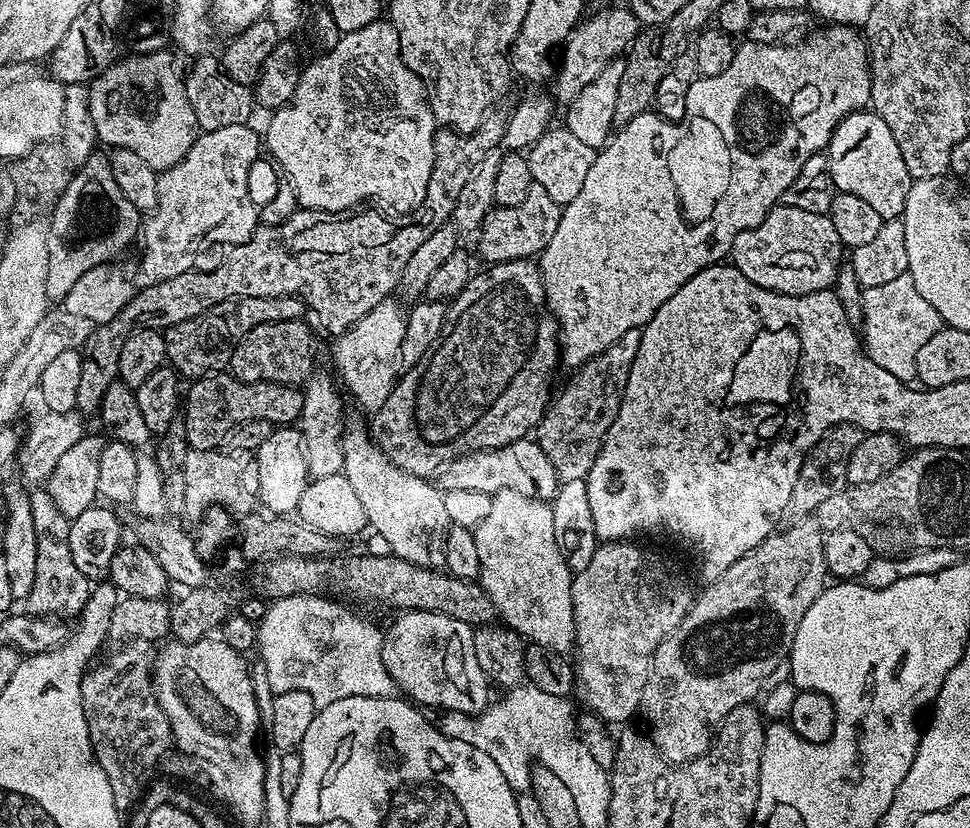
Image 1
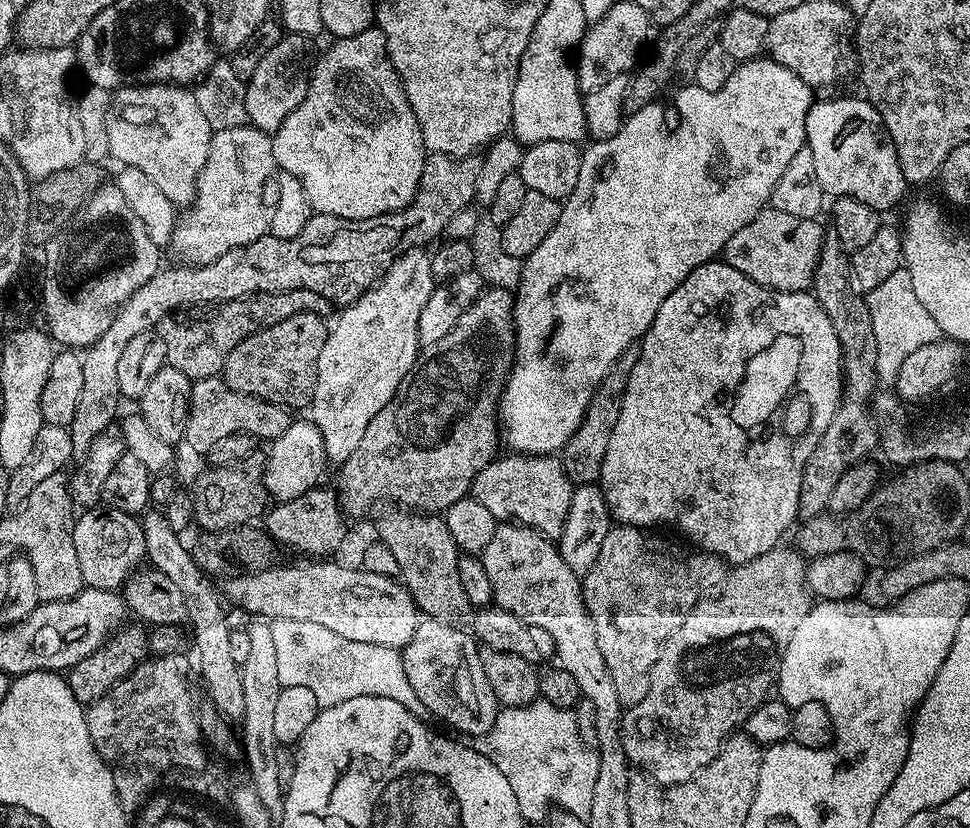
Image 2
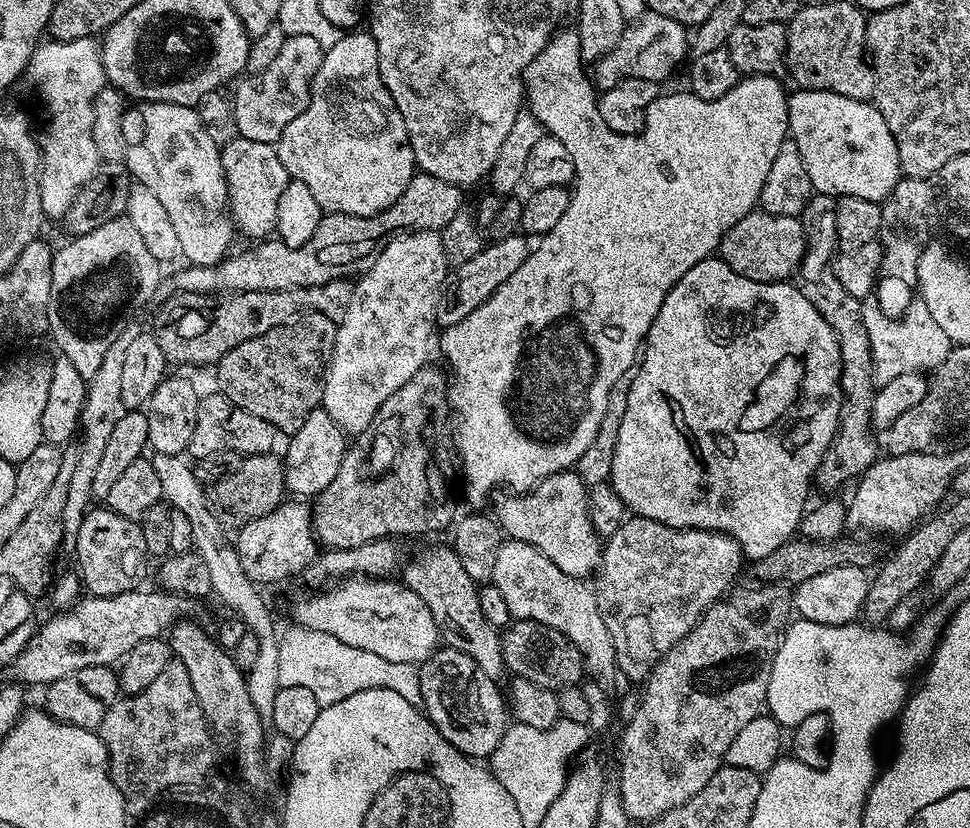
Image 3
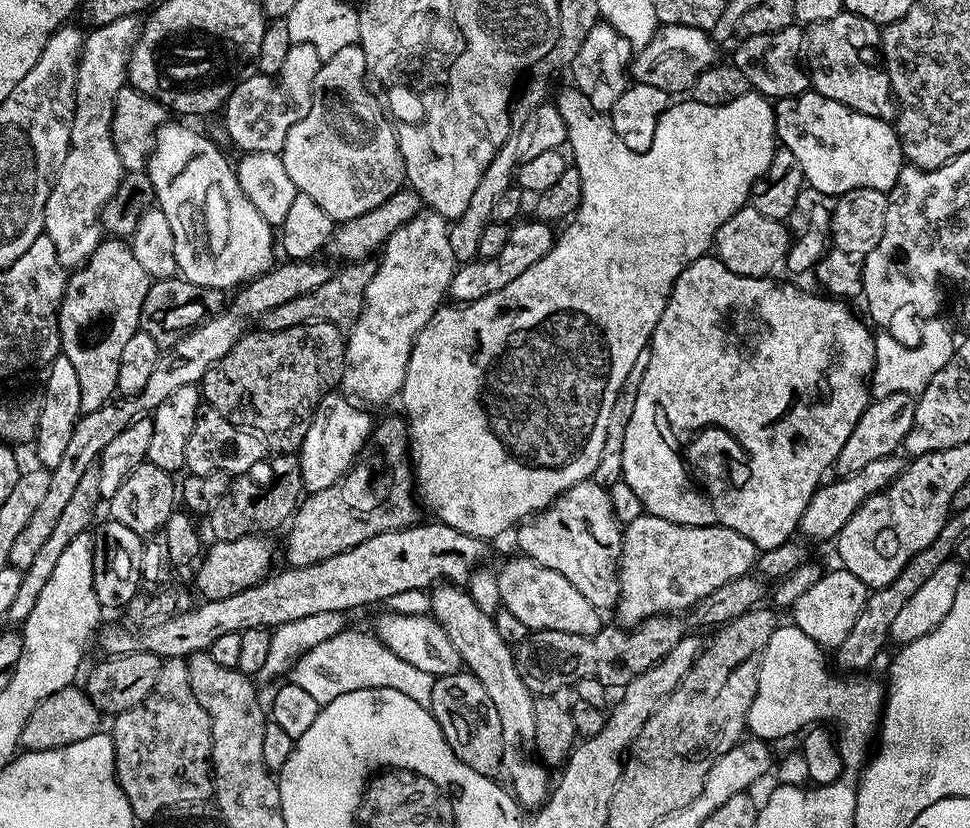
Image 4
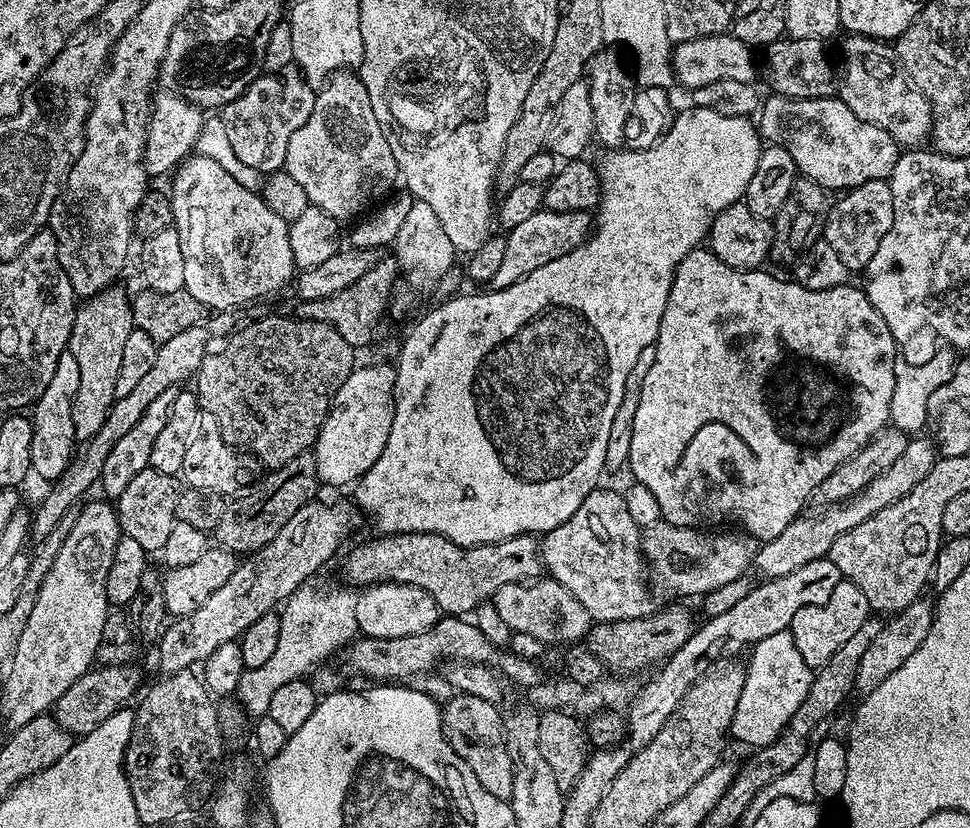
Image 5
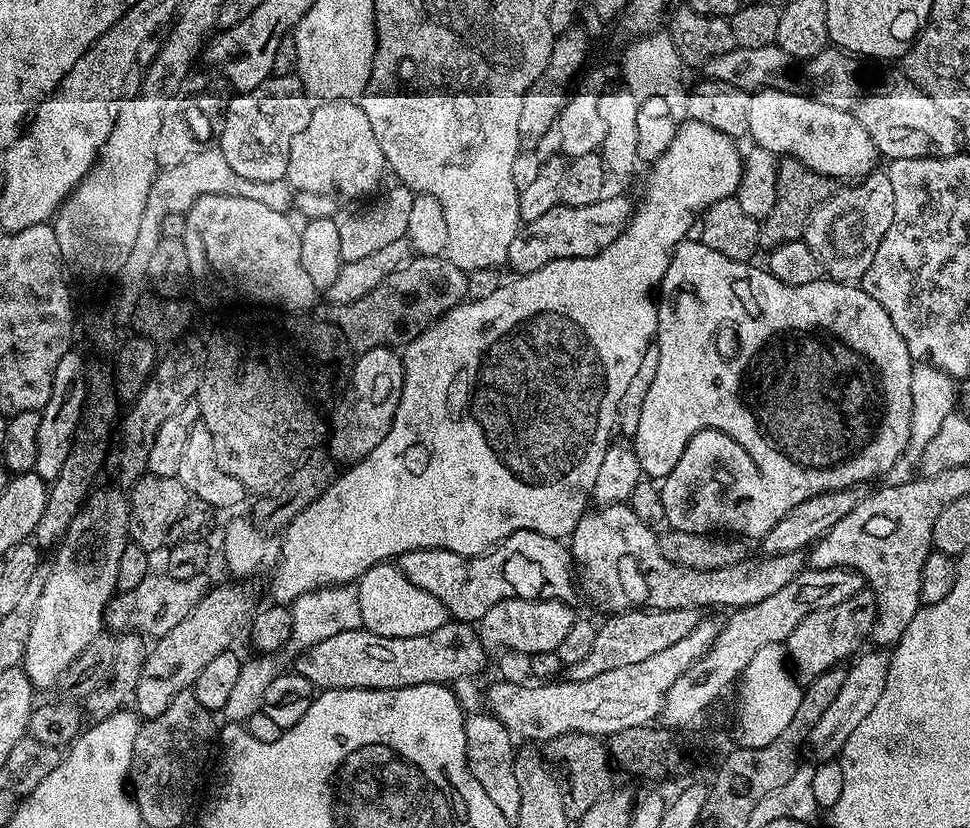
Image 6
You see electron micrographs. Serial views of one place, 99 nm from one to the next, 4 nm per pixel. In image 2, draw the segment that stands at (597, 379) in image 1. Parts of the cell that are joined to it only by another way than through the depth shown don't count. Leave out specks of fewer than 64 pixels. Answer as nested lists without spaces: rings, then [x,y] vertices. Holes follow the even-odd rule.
[[[633,346],[626,349],[617,358],[612,369],[608,371],[608,377],[604,379],[595,396],[593,396],[578,430],[574,430],[571,438],[564,443],[562,449],[562,459],[564,469],[568,472],[568,477],[572,479],[573,485],[595,484],[600,479],[602,470],[602,458],[606,458],[606,450],[610,446],[610,434],[614,434],[614,422],[618,422],[620,413],[619,399],[624,394],[624,387],[628,381],[630,370],[634,370],[634,362],[638,362],[639,347]]]

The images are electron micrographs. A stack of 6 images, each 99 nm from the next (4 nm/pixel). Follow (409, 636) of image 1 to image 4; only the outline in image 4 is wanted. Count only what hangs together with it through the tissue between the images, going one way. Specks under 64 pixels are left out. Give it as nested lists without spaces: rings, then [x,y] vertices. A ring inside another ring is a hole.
[[[461,670],[435,677],[432,682],[430,711],[450,750],[454,750],[454,754],[458,754],[458,758],[462,758],[470,770],[478,770],[478,774],[483,776],[492,776],[501,771],[502,726],[494,711],[494,702],[490,702],[482,682],[478,682],[472,672]]]

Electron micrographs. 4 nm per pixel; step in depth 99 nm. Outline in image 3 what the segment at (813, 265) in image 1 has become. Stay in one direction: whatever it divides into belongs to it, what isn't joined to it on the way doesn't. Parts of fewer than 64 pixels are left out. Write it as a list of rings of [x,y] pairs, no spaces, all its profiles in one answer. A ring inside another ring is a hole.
[[[763,210],[746,214],[731,230],[720,239],[719,259],[725,260],[738,274],[751,280],[775,284],[787,281],[797,275],[804,257],[804,227],[795,216],[775,216]]]

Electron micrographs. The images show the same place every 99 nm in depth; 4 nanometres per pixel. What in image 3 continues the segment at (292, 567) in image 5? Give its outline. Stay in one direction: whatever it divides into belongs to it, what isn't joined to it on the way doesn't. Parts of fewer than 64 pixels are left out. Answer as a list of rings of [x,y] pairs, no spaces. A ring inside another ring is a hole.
[[[432,367],[420,368],[402,390],[394,390],[394,394],[382,402],[378,414],[374,414],[374,422],[353,439],[356,440],[353,444],[351,441],[342,458],[342,466],[338,466],[338,474],[334,474],[334,482],[315,497],[312,529],[325,549],[353,548],[366,542],[400,536],[428,536],[431,532],[453,527],[458,511],[454,505],[448,504],[448,484],[439,466],[432,461],[432,444],[428,441],[428,423],[450,404],[445,373]]]

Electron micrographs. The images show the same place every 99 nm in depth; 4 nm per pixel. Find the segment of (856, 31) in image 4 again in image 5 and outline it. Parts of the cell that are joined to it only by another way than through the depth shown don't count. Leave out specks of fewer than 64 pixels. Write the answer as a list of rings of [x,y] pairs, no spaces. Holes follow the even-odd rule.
[[[849,35],[848,41],[844,44],[844,60],[845,64],[838,68],[838,98],[846,106],[850,106],[850,110],[854,110],[854,114],[858,114],[858,118],[862,118],[862,122],[870,122],[874,126],[878,126],[882,130],[886,130],[886,134],[890,134],[890,138],[894,138],[894,142],[898,146],[920,146],[920,144],[929,139],[932,131],[932,108],[928,105],[928,99],[925,98],[920,91],[916,89],[915,84],[903,75],[897,76],[875,76],[860,59],[863,58],[864,52],[868,52],[874,48],[873,41],[863,36]]]

